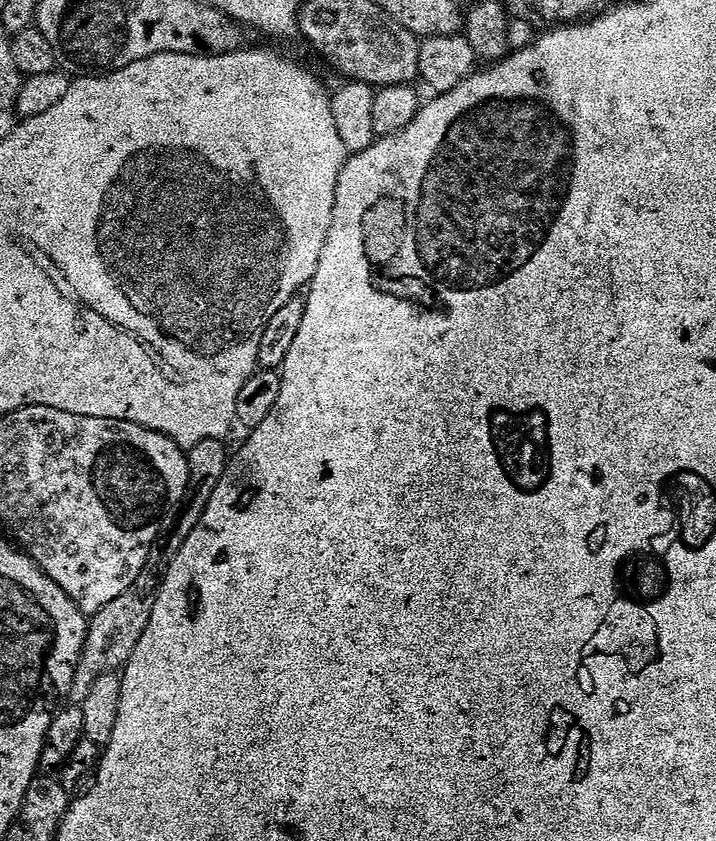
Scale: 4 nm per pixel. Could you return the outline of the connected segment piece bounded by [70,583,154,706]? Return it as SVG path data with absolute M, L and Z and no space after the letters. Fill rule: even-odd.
M143 584L139 585L139 588L141 587L140 592L139 588L133 590L128 595L112 602L110 606L103 608L102 611L95 613L84 643L84 654L80 659L80 666L72 683L70 700L73 705L80 706L84 703L98 677L123 669L132 659L134 650L138 646L142 634L148 629L148 623L152 617L154 588L148 584Z

